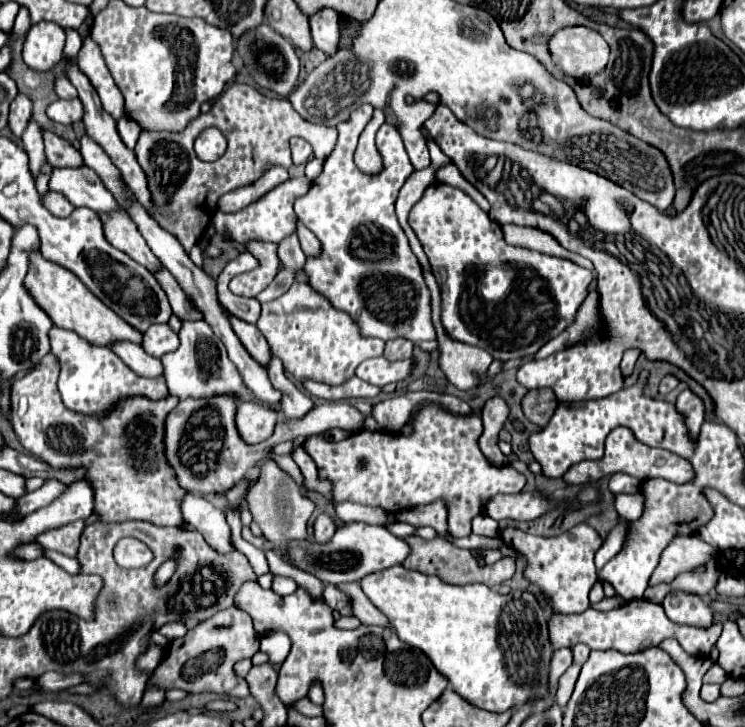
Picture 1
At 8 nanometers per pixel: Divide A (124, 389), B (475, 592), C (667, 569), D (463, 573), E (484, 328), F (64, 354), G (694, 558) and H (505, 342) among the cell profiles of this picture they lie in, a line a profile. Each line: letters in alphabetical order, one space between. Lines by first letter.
A F
B
C G
D
E H

